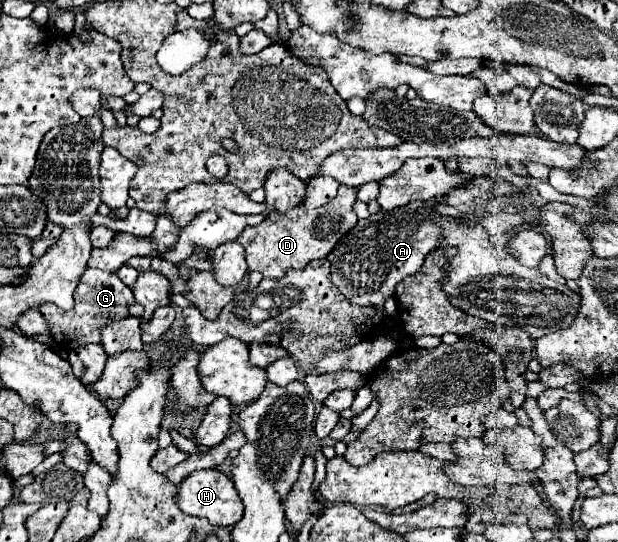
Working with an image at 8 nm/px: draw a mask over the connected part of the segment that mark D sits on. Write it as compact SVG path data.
M341 185L337 197L323 207L299 207L289 215L271 211L259 225L245 227L237 241L245 247L249 271L259 271L265 279L281 279L289 269L303 269L313 259L325 259L337 241L357 225L357 215L353 213L355 199L355 189Z

